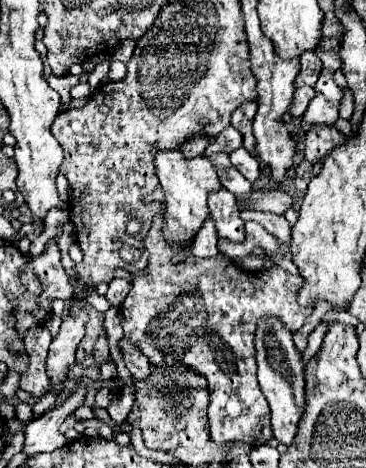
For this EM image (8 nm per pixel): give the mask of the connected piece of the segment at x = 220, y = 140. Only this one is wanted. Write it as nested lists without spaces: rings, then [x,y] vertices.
[[[228,126],[226,130],[222,130],[222,134],[218,134],[218,138],[214,138],[212,142],[210,142],[210,146],[206,148],[206,152],[202,154],[202,156],[212,156],[212,154],[216,154],[216,152],[226,152],[226,154],[230,154],[230,152],[234,152],[236,148],[240,148],[242,146],[242,134],[236,130],[236,128],[232,128],[232,126]]]

